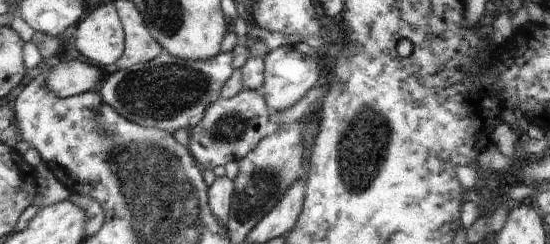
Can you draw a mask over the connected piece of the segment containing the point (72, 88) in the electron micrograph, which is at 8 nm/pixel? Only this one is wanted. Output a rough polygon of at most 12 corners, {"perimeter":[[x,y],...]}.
{"perimeter":[[62,59],[42,76],[60,98],[92,92],[97,66]]}

